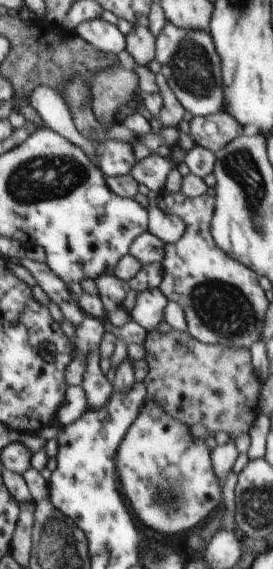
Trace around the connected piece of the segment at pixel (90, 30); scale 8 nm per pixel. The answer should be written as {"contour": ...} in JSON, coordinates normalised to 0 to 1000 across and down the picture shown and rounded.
{"contour":[[[337,33],[289,42],[271,60],[370,90],[388,98],[414,100],[462,88],[462,63],[436,49],[377,33]]]}

